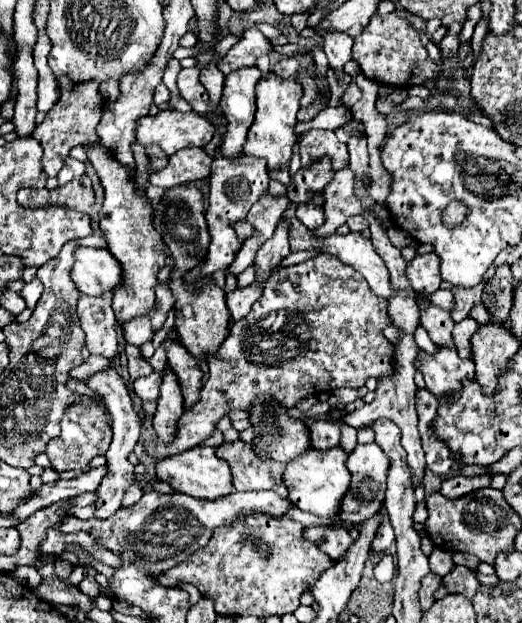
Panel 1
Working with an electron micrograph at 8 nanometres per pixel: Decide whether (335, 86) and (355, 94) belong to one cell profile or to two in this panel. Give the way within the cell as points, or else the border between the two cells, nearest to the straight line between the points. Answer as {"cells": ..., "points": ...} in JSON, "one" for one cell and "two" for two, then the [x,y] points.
{"cells":"two","points":[[342,104],[342,96],[344,96],[344,92],[346,92],[348,84],[354,81]]}

